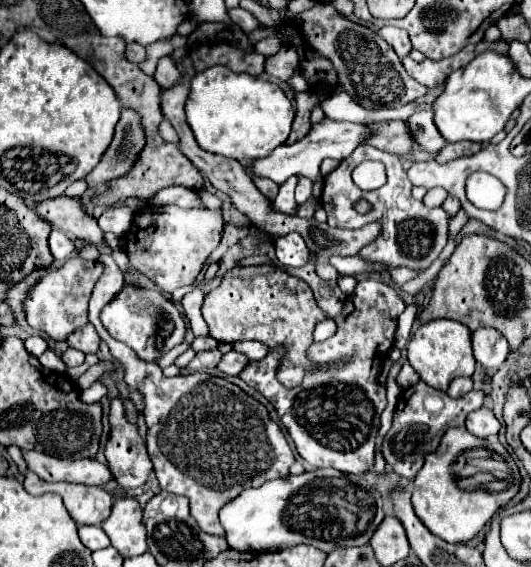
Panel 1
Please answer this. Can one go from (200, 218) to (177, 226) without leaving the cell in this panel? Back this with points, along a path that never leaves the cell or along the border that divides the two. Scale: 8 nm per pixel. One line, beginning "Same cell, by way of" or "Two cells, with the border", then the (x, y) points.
Same cell, by way of (189, 222)

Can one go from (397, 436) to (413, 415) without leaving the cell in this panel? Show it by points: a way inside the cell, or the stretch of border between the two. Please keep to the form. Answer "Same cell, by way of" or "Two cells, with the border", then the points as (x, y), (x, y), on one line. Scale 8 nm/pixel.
Same cell, by way of (399, 437)

